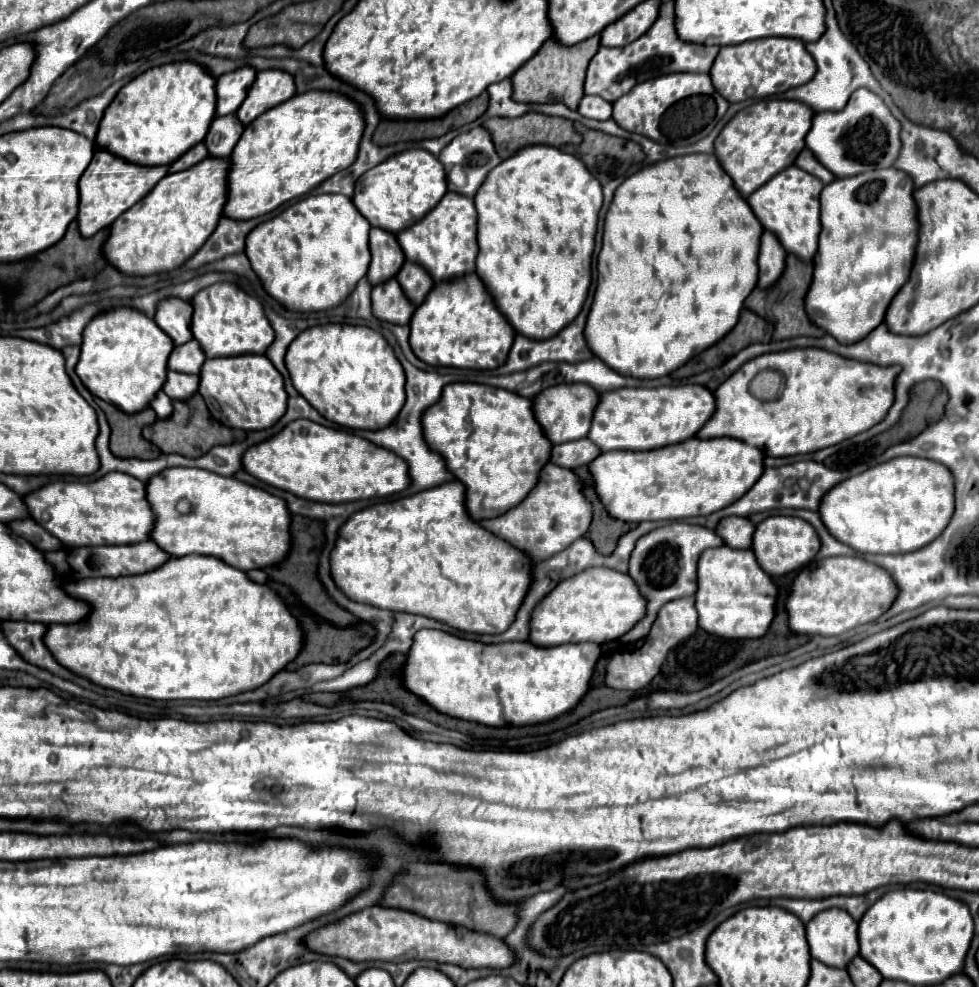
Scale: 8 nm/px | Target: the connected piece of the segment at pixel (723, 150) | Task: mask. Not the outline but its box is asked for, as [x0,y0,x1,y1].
[715,100,813,198]

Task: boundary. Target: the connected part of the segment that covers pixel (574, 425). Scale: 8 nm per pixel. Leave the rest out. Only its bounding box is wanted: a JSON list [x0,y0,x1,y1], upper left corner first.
[533,384,599,444]

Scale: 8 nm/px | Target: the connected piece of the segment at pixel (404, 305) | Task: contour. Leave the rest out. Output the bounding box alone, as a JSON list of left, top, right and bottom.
[371,278,415,324]

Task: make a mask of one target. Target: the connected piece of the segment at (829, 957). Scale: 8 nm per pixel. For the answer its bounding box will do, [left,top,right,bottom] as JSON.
[807,908,859,968]

